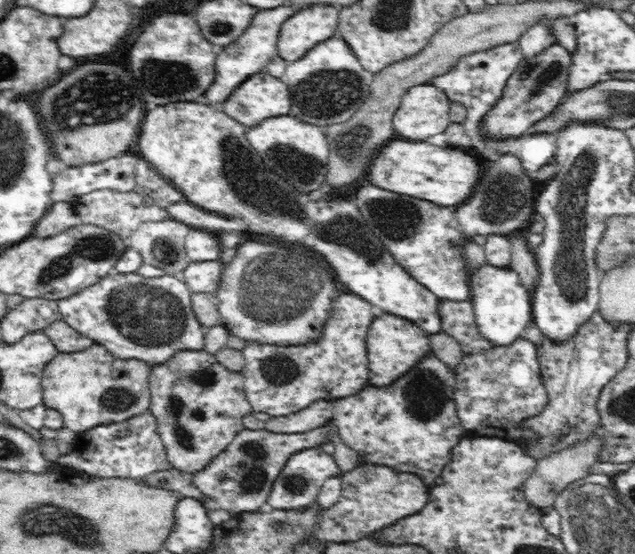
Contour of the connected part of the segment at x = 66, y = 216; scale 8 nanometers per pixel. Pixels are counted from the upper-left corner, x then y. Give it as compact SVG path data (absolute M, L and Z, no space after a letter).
M68 202L53 203L48 211L39 218L39 222L33 228L33 237L47 238L57 232L78 224L79 218L74 205Z

